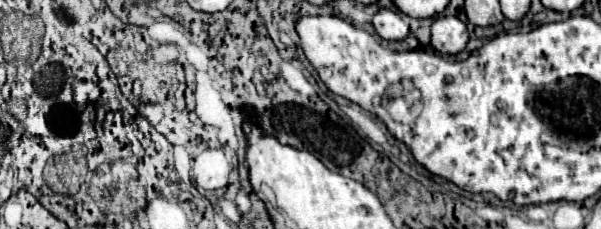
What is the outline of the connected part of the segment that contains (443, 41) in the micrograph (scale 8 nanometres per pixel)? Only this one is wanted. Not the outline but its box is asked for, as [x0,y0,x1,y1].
[432,17,468,55]

